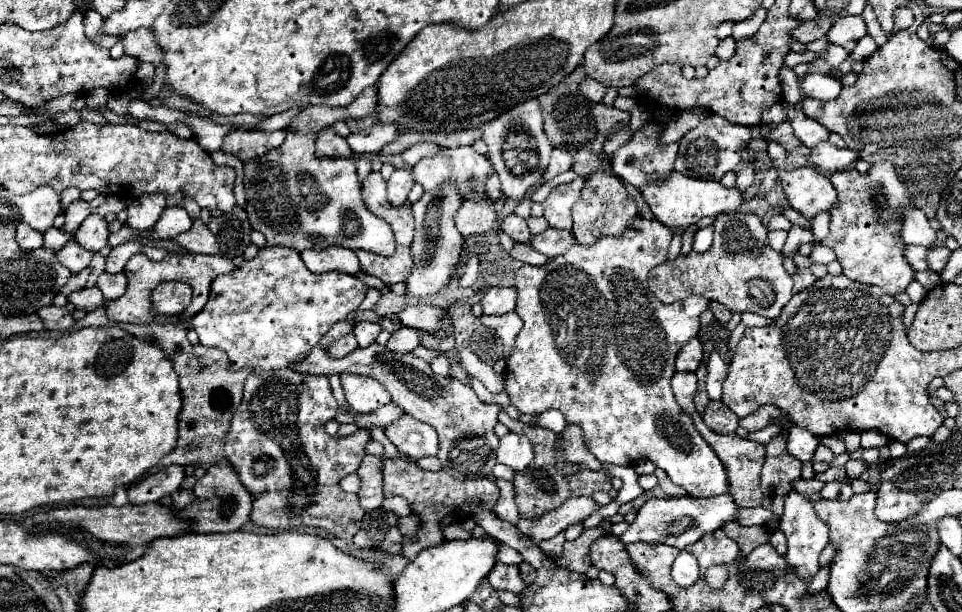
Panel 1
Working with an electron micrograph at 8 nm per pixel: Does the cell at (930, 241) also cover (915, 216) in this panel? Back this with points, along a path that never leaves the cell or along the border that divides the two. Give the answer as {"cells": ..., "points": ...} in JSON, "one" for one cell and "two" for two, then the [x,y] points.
{"cells":"one","points":[[920,229]]}

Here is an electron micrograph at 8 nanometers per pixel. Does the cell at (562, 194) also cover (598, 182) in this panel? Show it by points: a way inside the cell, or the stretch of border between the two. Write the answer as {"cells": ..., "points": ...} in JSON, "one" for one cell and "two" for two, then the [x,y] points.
{"cells":"two","points":[[571,231],[571,209],[573,208],[573,205],[579,200],[579,197],[581,196],[581,191],[585,188],[587,178]]}

